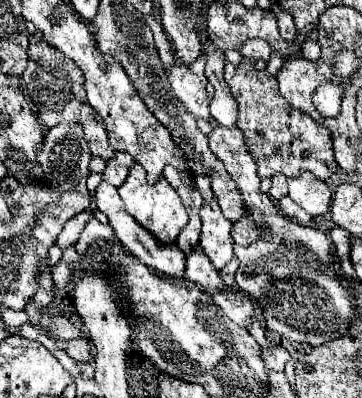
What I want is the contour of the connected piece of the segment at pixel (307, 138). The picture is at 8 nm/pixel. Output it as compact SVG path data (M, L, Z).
M244 58L240 66L226 62L224 78L238 102L236 126L246 136L246 144L258 164L260 178L272 178L276 172L282 172L288 178L294 178L300 172L312 172L316 178L328 180L338 172L330 132L308 114L292 108L280 96L276 78L270 78L266 72L258 72L250 58Z

